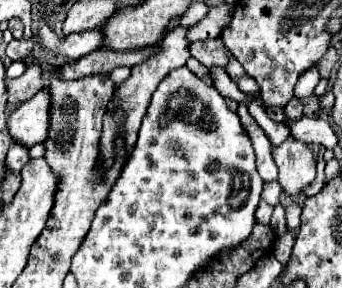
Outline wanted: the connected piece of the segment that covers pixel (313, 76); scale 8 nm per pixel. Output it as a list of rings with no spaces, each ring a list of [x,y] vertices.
[[[312,66],[299,77],[294,89],[294,96],[297,98],[311,96],[320,79],[318,66]]]

